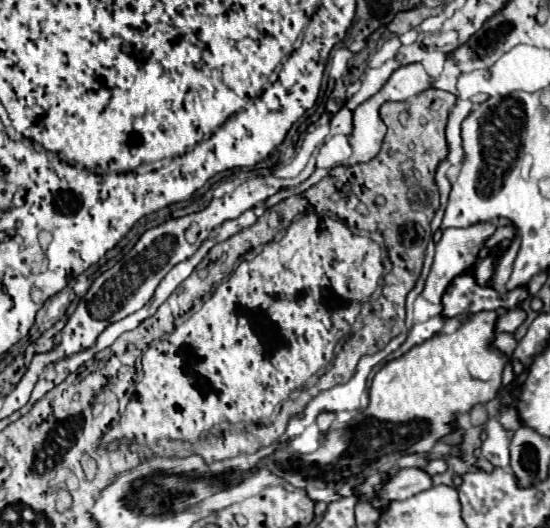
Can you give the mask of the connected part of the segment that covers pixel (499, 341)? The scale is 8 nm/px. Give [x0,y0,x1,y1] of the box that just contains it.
[495,333,517,356]

